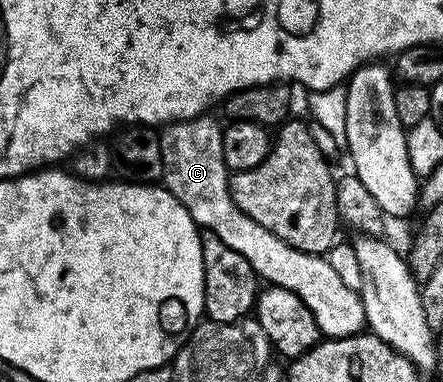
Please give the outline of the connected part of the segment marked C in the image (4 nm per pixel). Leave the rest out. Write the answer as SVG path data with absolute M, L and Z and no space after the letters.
M203 114L194 120L181 120L175 124L167 124L161 129L161 183L185 206L199 229L214 232L216 238L220 238L220 242L224 242L224 246L232 246L232 250L236 250L236 254L244 254L244 258L248 258L252 270L257 272L267 285L292 290L292 294L299 296L304 302L304 306L308 306L308 310L312 310L312 318L316 318L316 326L323 337L355 336L356 333L363 331L366 328L366 315L362 297L355 289L344 286L344 282L336 275L336 270L332 270L330 261L325 255L313 256L288 246L280 238L276 238L276 234L272 234L268 230L264 230L264 226L252 222L252 218L248 218L248 214L244 214L236 206L236 202L232 202L230 176L226 170L224 146L222 145L223 125L217 124L212 117L213 115Z

